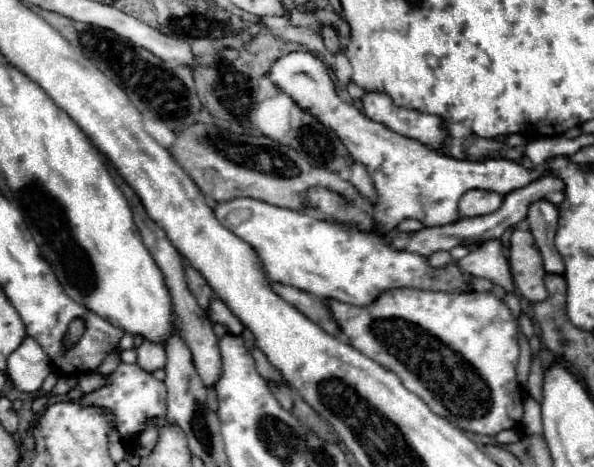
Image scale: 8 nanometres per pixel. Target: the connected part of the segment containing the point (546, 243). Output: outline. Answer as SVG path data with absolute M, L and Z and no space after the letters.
M546 199L534 201L528 207L526 221L530 223L530 231L542 253L544 269L548 273L564 273L564 261L554 247L554 235L558 229L558 207Z

